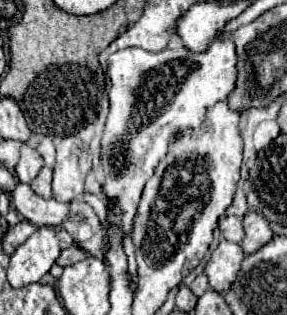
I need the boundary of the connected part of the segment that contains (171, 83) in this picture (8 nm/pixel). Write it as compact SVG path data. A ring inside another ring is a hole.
M231 39L213 41L205 53L193 53L185 47L179 49L163 49L161 53L149 53L137 47L129 47L109 55L109 75L111 75L111 111L105 125L105 135L101 141L101 163L105 169L105 195L117 197L119 207L123 211L121 229L131 233L133 217L141 199L141 191L145 181L153 175L161 157L165 157L171 137L181 129L199 127L205 119L205 109L219 101L225 101L233 91L237 81L237 53Z

